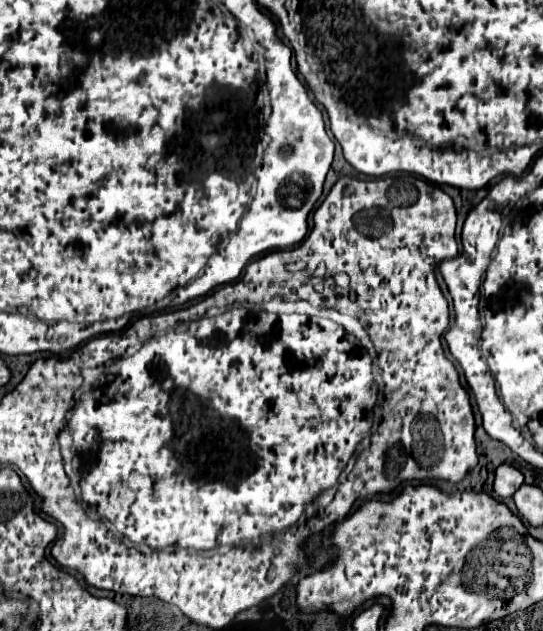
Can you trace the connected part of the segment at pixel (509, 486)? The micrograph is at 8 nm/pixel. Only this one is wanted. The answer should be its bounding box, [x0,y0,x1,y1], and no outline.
[494,463,524,497]

